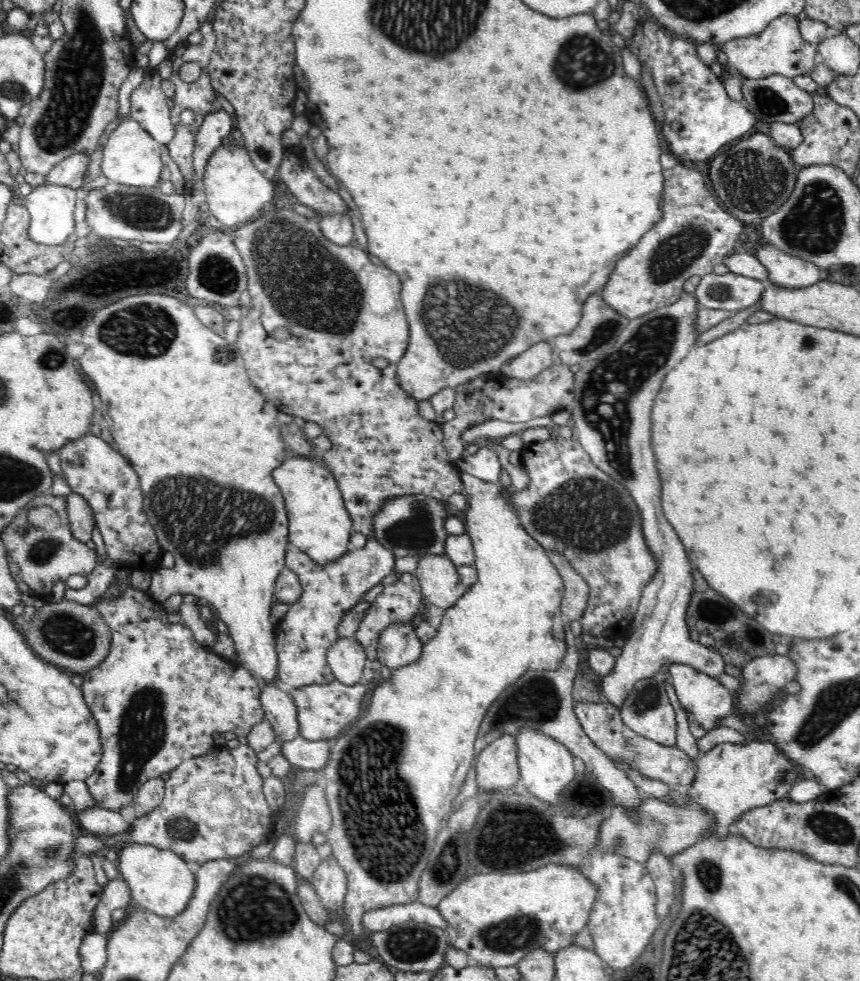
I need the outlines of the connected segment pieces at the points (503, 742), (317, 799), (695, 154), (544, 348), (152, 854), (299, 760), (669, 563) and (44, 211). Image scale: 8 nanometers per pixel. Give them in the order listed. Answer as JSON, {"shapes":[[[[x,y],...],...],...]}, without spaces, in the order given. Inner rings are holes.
{"shapes":[[[[502,734],[477,752],[472,766],[476,769],[476,783],[484,790],[520,788],[516,741],[509,734]]],[[[322,782],[304,788],[295,822],[294,840],[306,845],[313,845],[316,834],[325,835],[330,831],[333,819]]],[[[649,18],[639,19],[634,30],[632,43],[628,46],[639,61],[650,68],[654,85],[665,112],[660,138],[671,148],[671,153],[690,160],[694,166],[705,166],[722,146],[740,141],[740,138],[754,134],[755,116],[743,102],[732,100],[726,93],[722,81],[696,54],[693,41],[682,40]]],[[[542,342],[515,357],[509,364],[506,364],[501,373],[520,381],[534,381],[544,370],[554,365],[553,348],[550,344]]],[[[140,843],[127,844],[118,856],[119,878],[130,888],[134,906],[168,918],[174,918],[186,910],[197,882],[193,865],[170,850],[161,850],[153,845]]],[[[328,740],[292,741],[282,748],[282,754],[288,757],[288,762],[298,768],[318,771],[326,766],[329,759],[330,743]]],[[[694,293],[683,295],[670,306],[664,306],[644,314],[640,318],[630,320],[628,326],[618,334],[618,338],[610,345],[604,345],[601,354],[594,361],[579,363],[578,370],[574,373],[575,404],[572,406],[570,423],[574,432],[574,439],[584,447],[591,456],[591,462],[604,473],[615,478],[631,494],[639,508],[642,519],[643,535],[656,559],[658,568],[652,580],[644,586],[638,611],[630,622],[630,633],[621,650],[621,655],[614,662],[614,670],[604,674],[600,689],[601,700],[608,701],[610,705],[621,708],[636,681],[643,677],[660,677],[660,668],[666,664],[686,664],[698,672],[703,672],[712,678],[720,678],[724,674],[724,660],[720,653],[712,647],[706,647],[696,640],[690,639],[690,631],[686,624],[686,611],[694,592],[694,578],[692,566],[688,561],[686,549],[676,534],[674,527],[664,514],[660,500],[660,476],[656,468],[654,450],[650,446],[650,414],[654,398],[659,394],[662,380],[687,356],[693,354],[698,348],[699,331],[694,322],[698,314],[698,301]]],[[[42,182],[32,187],[32,191],[24,198],[24,206],[27,208],[30,217],[29,237],[38,244],[47,246],[68,245],[74,241],[74,207],[80,192],[61,184]]]]}

